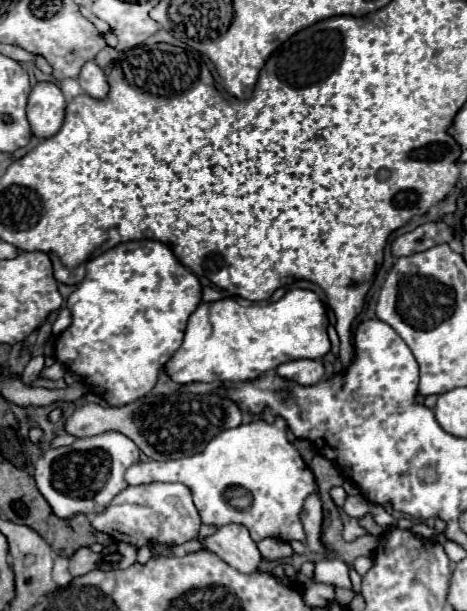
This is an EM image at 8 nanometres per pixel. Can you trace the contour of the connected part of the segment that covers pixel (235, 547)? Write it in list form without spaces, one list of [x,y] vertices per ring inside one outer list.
[[[228,524],[224,528],[218,528],[210,538],[206,538],[206,548],[242,574],[258,572],[262,558],[256,542],[250,538],[244,526]]]

